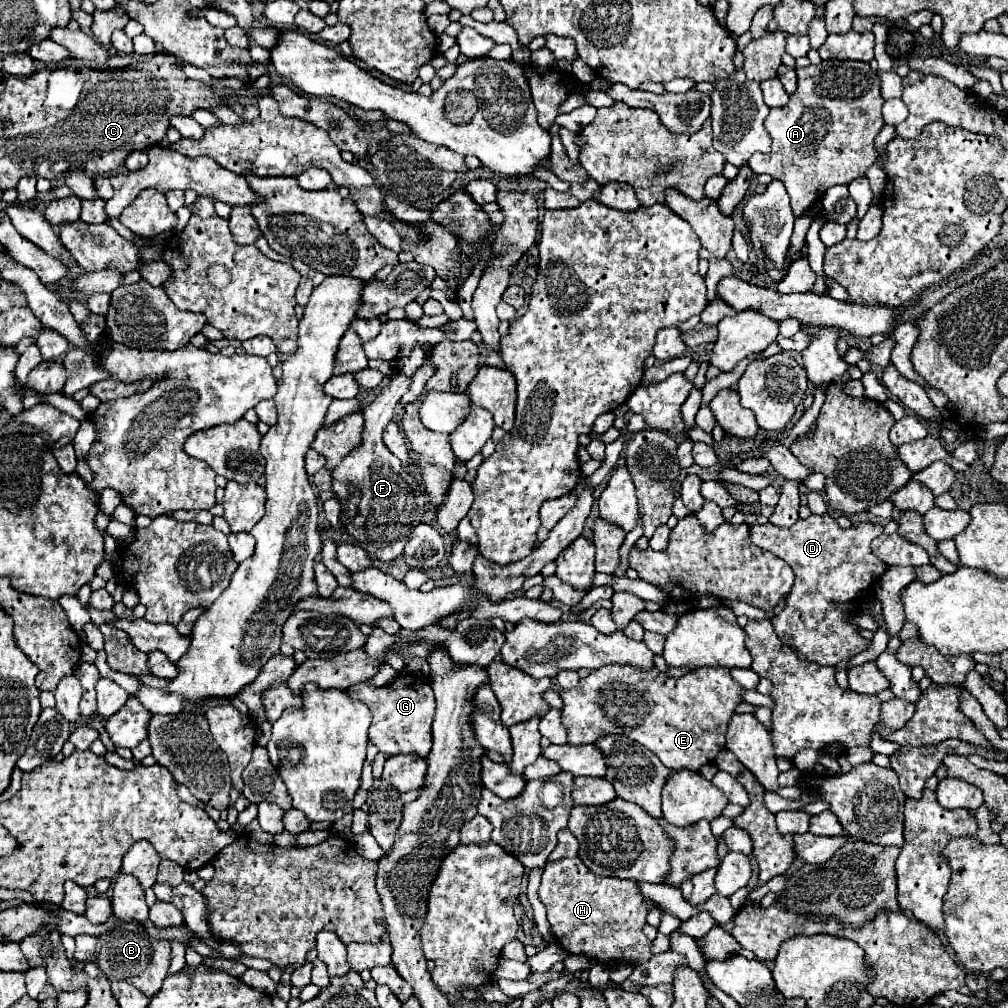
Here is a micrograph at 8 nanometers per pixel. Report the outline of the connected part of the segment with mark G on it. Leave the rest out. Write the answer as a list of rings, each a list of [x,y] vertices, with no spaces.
[[[400,675],[394,685],[374,687],[370,683],[358,683],[348,689],[350,697],[364,701],[374,719],[370,725],[370,741],[380,749],[394,753],[416,753],[428,757],[432,747],[432,721],[434,721],[434,693],[426,677]]]

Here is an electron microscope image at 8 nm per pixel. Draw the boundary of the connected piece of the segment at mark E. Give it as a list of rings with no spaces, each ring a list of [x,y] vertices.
[[[604,665],[592,671],[586,679],[580,679],[576,687],[560,691],[564,701],[562,725],[568,729],[570,745],[592,743],[606,735],[630,737],[632,741],[652,751],[672,771],[700,771],[702,765],[712,763],[714,757],[724,749],[726,729],[736,705],[740,703],[742,691],[744,687],[732,679],[730,669],[726,667],[702,667],[684,677],[670,677],[660,673],[656,667],[642,671],[630,665]]]

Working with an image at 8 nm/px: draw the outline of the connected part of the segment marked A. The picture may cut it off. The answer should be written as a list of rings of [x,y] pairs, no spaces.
[[[822,61],[820,65],[808,65],[796,69],[798,87],[790,95],[786,107],[770,109],[766,117],[766,129],[772,137],[772,151],[766,155],[750,157],[748,165],[754,173],[768,173],[780,179],[786,185],[790,195],[790,207],[794,215],[802,215],[812,203],[820,201],[828,187],[850,183],[858,177],[864,177],[866,169],[876,161],[876,151],[872,147],[874,137],[882,131],[882,95],[880,95],[880,79],[870,69],[868,63],[862,61]]]

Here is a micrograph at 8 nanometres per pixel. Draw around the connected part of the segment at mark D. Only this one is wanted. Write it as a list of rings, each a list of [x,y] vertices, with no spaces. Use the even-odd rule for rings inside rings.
[[[810,515],[788,529],[766,525],[750,527],[750,539],[760,549],[780,557],[794,571],[794,585],[786,595],[786,607],[774,615],[772,625],[782,641],[792,645],[800,657],[818,665],[836,667],[864,649],[870,641],[860,635],[860,627],[850,623],[848,603],[860,603],[888,569],[872,553],[870,543],[882,533],[878,523],[860,523],[842,529],[832,515]]]

